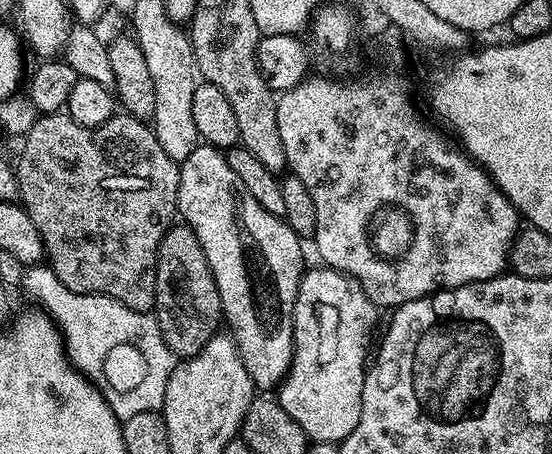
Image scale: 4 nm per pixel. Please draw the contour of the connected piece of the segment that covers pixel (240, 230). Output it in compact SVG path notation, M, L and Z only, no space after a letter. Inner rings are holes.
M201 143L197 145L194 151L190 151L190 155L186 155L184 161L179 162L179 167L180 178L178 179L178 199L176 200L176 207L183 224L190 226L194 231L194 235L198 235L198 243L202 243L202 251L206 255L206 263L210 263L212 278L218 287L220 308L223 316L226 318L226 325L229 325L227 328L230 330L230 336L238 347L240 358L246 367L246 371L252 376L253 386L260 391L275 390L280 382L284 380L284 376L288 373L288 368L292 366L292 312L294 311L294 303L298 299L300 279L306 272L306 264L304 265L304 249L300 246L303 245L302 239L292 230L283 217L270 215L270 211L266 211L266 207L262 207L262 203L258 203L258 199L254 199L248 193L244 192L242 179L238 179L238 175L234 175L234 170L230 167L227 156L225 156L221 150L215 149L212 145Z

